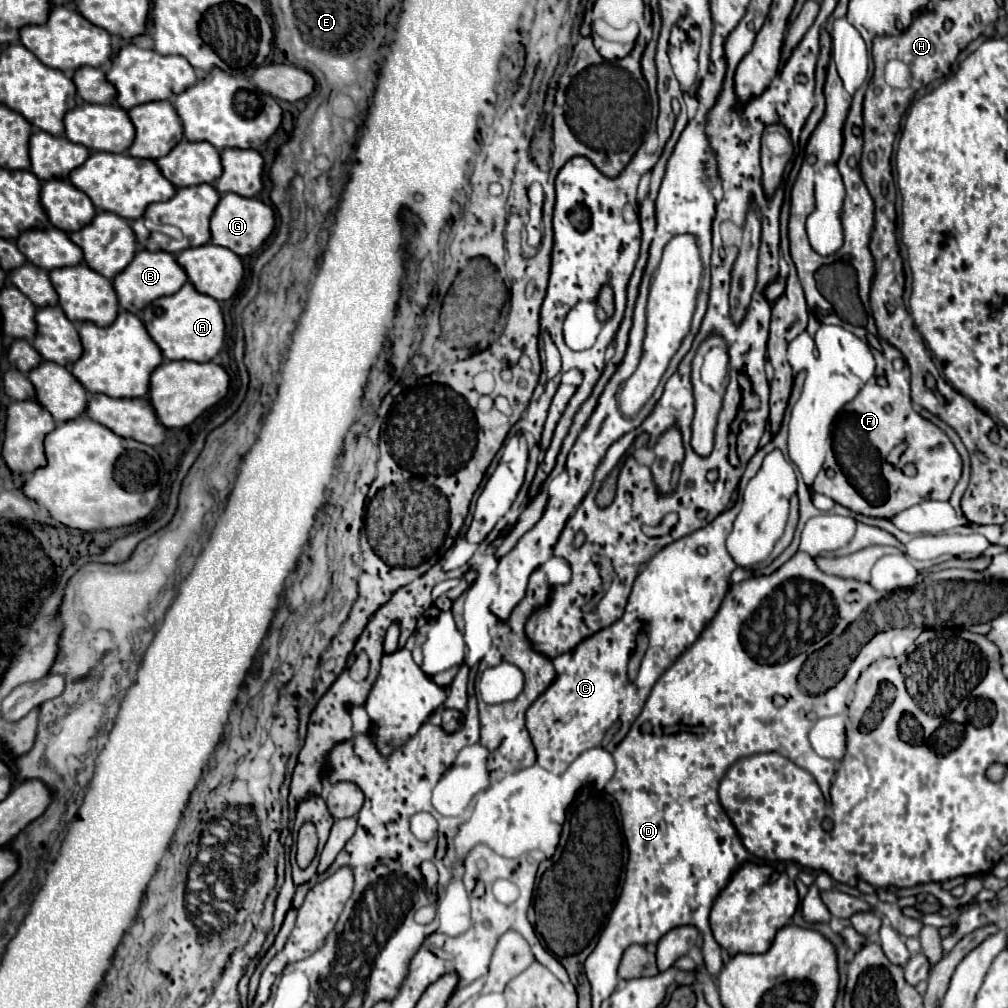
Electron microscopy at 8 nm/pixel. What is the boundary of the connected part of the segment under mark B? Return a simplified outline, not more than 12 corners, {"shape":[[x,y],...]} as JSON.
{"shape":[[142,250],[114,278],[120,306],[140,314],[188,280],[170,252]]}

